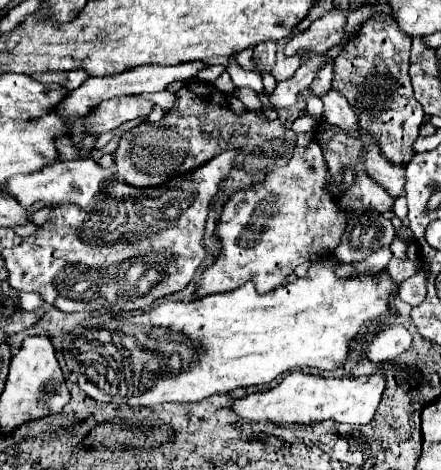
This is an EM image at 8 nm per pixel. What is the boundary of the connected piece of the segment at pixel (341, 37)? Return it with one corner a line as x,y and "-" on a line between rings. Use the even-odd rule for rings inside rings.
333,7
329,13
313,21
309,29
305,29
303,33
297,33
285,47
285,55
291,57
299,49
325,53
335,45
343,45
353,35
345,31
345,25
347,25
347,11
341,7

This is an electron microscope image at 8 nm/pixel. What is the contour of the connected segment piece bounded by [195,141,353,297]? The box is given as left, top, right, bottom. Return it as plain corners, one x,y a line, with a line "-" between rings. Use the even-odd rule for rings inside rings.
311,141
305,149
295,149
291,161
283,169
267,173
267,179
263,183
255,183
247,189
233,193
225,203
219,225
215,229
223,245
221,255
213,267
203,271
195,295
205,297
211,293
227,293
245,285
247,281
251,281
259,293
269,293
281,287
289,279
289,275
293,275
295,267
299,267
301,263
313,259
321,261
331,257
331,253
341,241
347,219
353,215
337,209
333,195
329,195
327,191
327,181
329,181
327,161
323,159
323,151
319,143

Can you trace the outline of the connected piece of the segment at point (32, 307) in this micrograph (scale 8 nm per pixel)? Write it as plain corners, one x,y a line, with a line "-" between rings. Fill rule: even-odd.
23,291
19,293
19,307
23,311
37,311
43,305
45,305
45,301
41,299
41,295
37,295
37,293
23,293

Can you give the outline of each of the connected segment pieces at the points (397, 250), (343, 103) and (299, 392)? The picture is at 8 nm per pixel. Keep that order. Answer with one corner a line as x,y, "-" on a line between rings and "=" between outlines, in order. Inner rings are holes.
395,237
395,241
391,243
391,251
393,251
393,255
399,257
399,259
405,259
405,251
407,251
407,245
409,245
409,243
415,243
415,239
413,239
413,237
409,237
409,239
=
331,89
329,95
325,95
325,99
321,101
325,103
325,119
331,125
337,125
351,135
357,135
357,115
351,111
351,105
339,91
=
293,371
279,385
269,391
257,391
239,399
233,409
247,421
271,423
305,423
331,419
337,423
365,425
371,423
385,389
385,375
375,373
369,377
321,377
303,371

